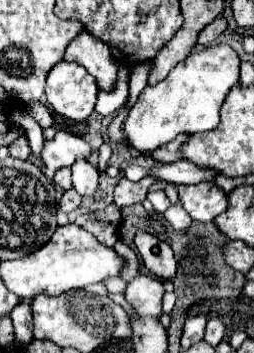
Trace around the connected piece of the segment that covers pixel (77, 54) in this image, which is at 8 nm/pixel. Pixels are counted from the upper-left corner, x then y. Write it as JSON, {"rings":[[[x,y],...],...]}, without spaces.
{"rings":[[[81,31],[69,45],[63,55],[65,61],[75,61],[83,65],[103,91],[111,91],[117,81],[117,65],[109,53],[109,47],[101,39],[93,37],[87,31]]]}

